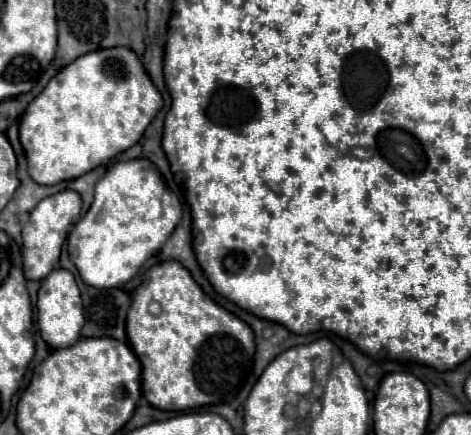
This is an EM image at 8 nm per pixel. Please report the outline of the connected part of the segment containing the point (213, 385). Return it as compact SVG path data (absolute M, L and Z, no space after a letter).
M165 261L145 273L145 281L133 293L127 313L126 334L142 367L143 397L165 411L197 409L199 405L229 403L239 393L247 375L253 369L255 339L253 331L239 317L219 307L191 277L179 261Z

